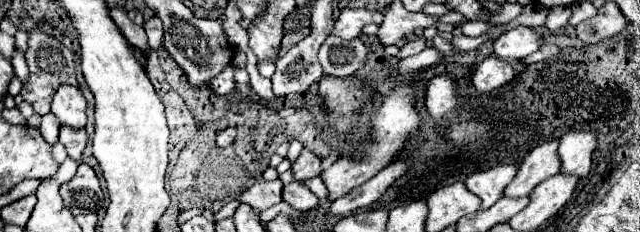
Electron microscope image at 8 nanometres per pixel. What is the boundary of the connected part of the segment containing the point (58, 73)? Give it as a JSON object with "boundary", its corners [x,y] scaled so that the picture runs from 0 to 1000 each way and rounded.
{"boundary":[[[48,134],[45,142],[45,211],[39,228],[42,246],[42,280],[45,280],[45,332],[42,349],[36,358],[36,384],[33,384],[33,409],[42,444],[48,444],[55,461],[55,487],[58,496],[70,496],[77,487],[77,453],[80,453],[80,427],[86,409],[86,392],[92,384],[92,366],[114,366],[120,375],[120,341],[117,341],[117,280],[114,280],[114,228],[95,194],[89,168],[83,159],[73,159],[70,142],[58,142],[58,134]]]}

